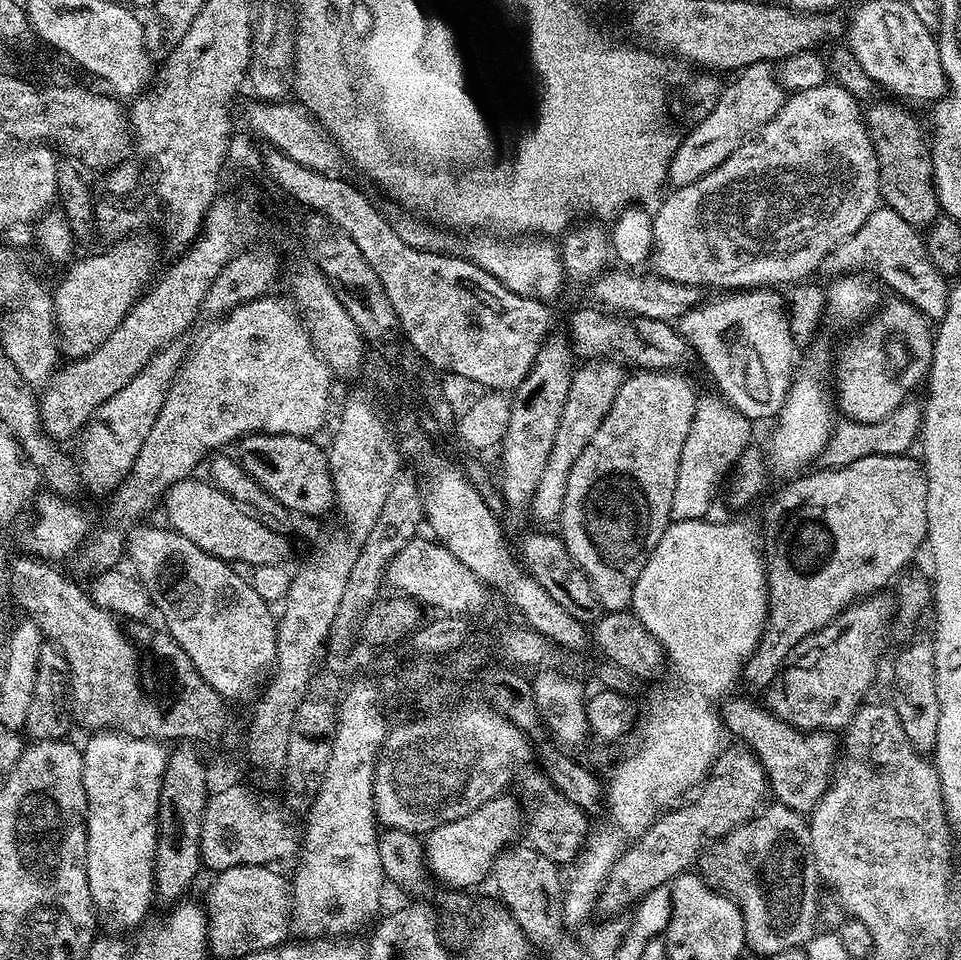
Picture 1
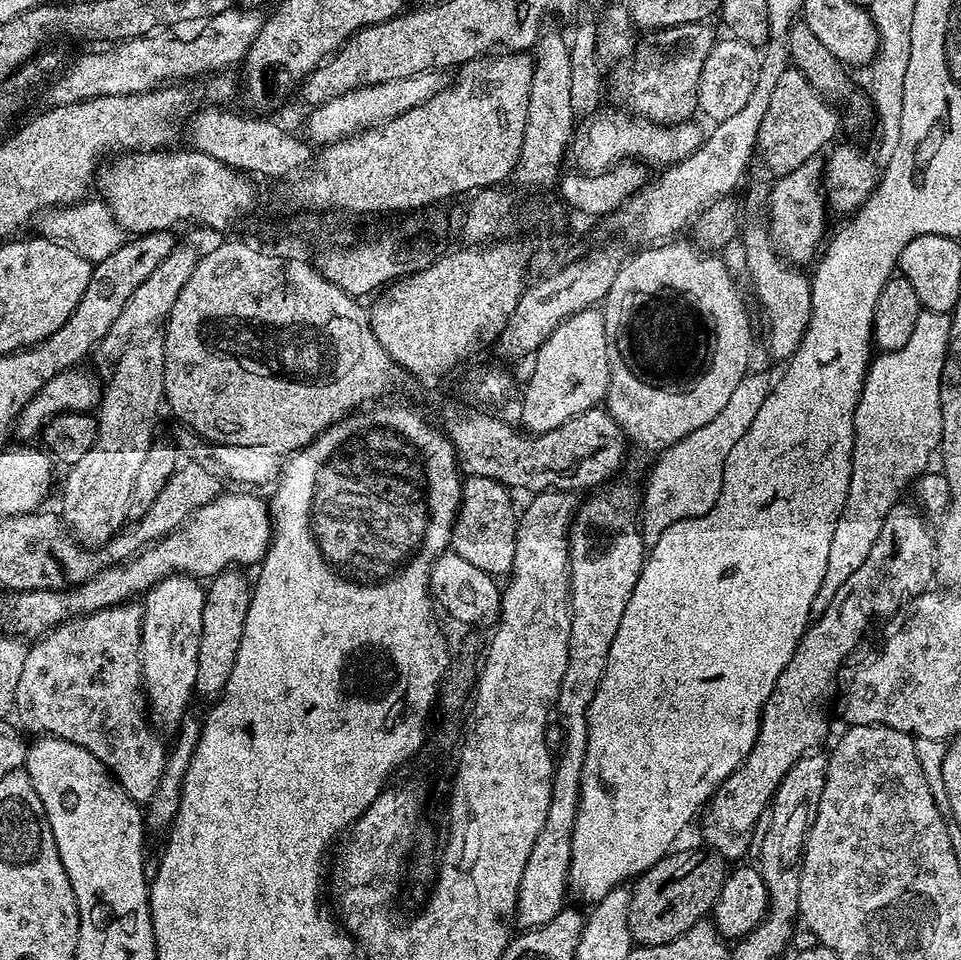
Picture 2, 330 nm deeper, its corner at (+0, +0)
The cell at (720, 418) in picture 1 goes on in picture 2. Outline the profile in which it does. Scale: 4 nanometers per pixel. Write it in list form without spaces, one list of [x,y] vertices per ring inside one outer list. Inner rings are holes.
[[[756,370],[749,371],[730,393],[726,407],[712,421],[706,422],[706,426],[698,426],[698,430],[686,434],[655,457],[656,465],[644,484],[644,509],[641,507],[638,512],[640,534],[645,545],[656,544],[674,522],[704,516],[716,505],[722,490],[726,458],[730,458],[730,450],[734,450],[738,438],[750,430],[750,422],[754,422],[769,391],[770,380]]]

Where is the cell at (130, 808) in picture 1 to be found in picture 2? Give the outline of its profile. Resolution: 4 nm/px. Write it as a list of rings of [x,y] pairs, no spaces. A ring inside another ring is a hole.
[[[168,576],[142,597],[144,613],[140,627],[140,675],[147,711],[157,725],[179,725],[189,711],[188,703],[194,700],[205,593],[200,584],[199,579],[191,576]]]

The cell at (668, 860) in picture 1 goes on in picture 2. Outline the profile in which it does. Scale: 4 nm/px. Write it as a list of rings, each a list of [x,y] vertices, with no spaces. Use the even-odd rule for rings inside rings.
[[[898,502],[892,507],[890,514],[886,514],[882,530],[878,530],[878,542],[874,542],[866,562],[862,562],[862,566],[858,566],[858,570],[854,570],[854,574],[850,574],[850,578],[842,582],[828,609],[809,623],[790,662],[786,662],[782,674],[778,674],[778,682],[760,712],[760,729],[756,732],[755,746],[739,769],[716,789],[710,803],[703,809],[704,840],[708,843],[705,845],[724,857],[725,861],[736,862],[732,860],[746,855],[751,844],[753,847],[752,832],[757,831],[758,818],[765,815],[766,809],[771,805],[772,796],[778,790],[786,770],[790,770],[790,766],[798,758],[819,749],[820,743],[827,738],[828,720],[820,709],[820,699],[831,690],[844,659],[855,650],[856,643],[863,638],[864,631],[871,626],[872,620],[884,620],[887,616],[894,615],[903,604],[904,607],[911,605],[916,597],[933,587],[936,574],[936,541],[933,529],[928,529],[929,521],[911,503],[904,503]]]

